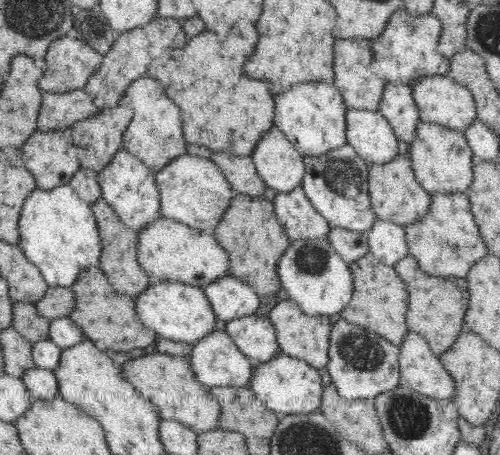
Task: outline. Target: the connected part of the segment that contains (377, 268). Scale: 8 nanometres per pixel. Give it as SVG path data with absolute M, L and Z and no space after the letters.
M370 252L355 262L349 262L348 268L351 269L353 282L351 302L340 311L339 317L372 330L399 347L409 331L407 321L404 320L407 312L407 287L403 285L401 277L394 267L378 261Z

